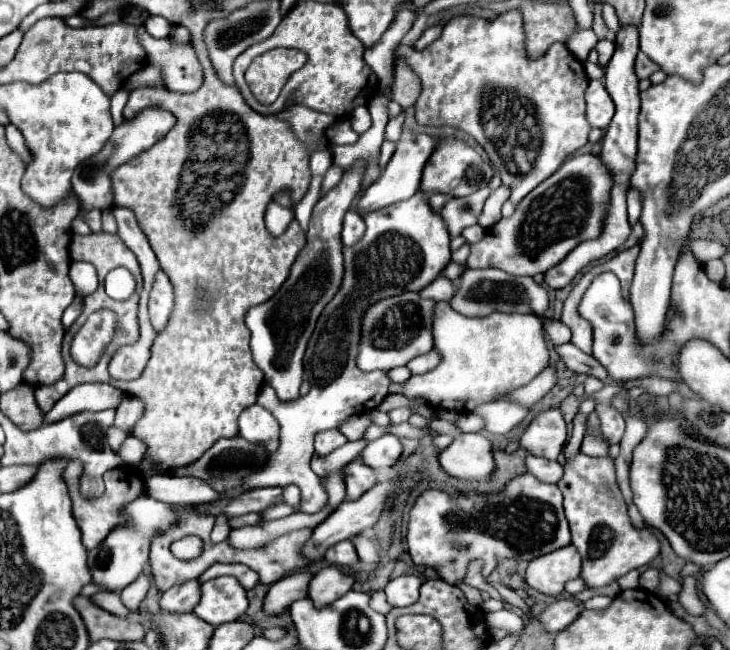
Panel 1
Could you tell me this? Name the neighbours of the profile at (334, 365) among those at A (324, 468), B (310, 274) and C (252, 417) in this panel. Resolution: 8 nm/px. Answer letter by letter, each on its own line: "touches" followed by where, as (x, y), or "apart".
A: touches (314, 471)
B: touches (322, 311)
C: touches (277, 423)

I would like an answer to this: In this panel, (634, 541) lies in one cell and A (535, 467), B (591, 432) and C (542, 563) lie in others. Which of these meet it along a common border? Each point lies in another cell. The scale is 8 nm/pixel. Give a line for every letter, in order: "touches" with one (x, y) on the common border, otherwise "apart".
A: touches (562, 475)
B: touches (593, 456)
C: touches (579, 555)

